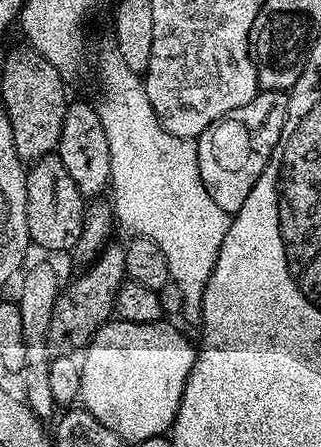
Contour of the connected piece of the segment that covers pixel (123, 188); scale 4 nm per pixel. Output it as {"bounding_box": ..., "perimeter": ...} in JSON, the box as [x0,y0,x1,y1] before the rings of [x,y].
{"bounding_box":[97,50,231,325],"perimeter":[[[108,50],[99,60],[99,100],[97,99],[97,107],[99,109],[99,117],[101,118],[101,126],[105,126],[105,138],[109,138],[109,162],[111,163],[109,197],[111,196],[112,200],[110,200],[110,203],[113,205],[114,219],[117,221],[118,227],[120,224],[125,231],[131,232],[127,234],[144,236],[153,242],[157,242],[157,246],[161,246],[161,254],[165,254],[165,262],[169,266],[169,274],[171,275],[170,283],[175,284],[177,290],[181,290],[181,298],[183,299],[182,319],[185,318],[189,323],[198,325],[203,319],[205,286],[213,274],[213,266],[217,262],[217,254],[221,250],[221,242],[225,242],[225,234],[231,225],[231,216],[225,210],[221,210],[221,206],[217,206],[217,202],[213,202],[213,198],[209,198],[209,194],[201,182],[201,174],[199,173],[199,145],[195,140],[177,138],[160,126],[153,106],[149,106],[149,94],[145,94],[145,90],[143,89],[143,76],[133,70],[129,70],[129,66],[125,66],[125,62],[121,59],[119,53],[114,50]]]}

